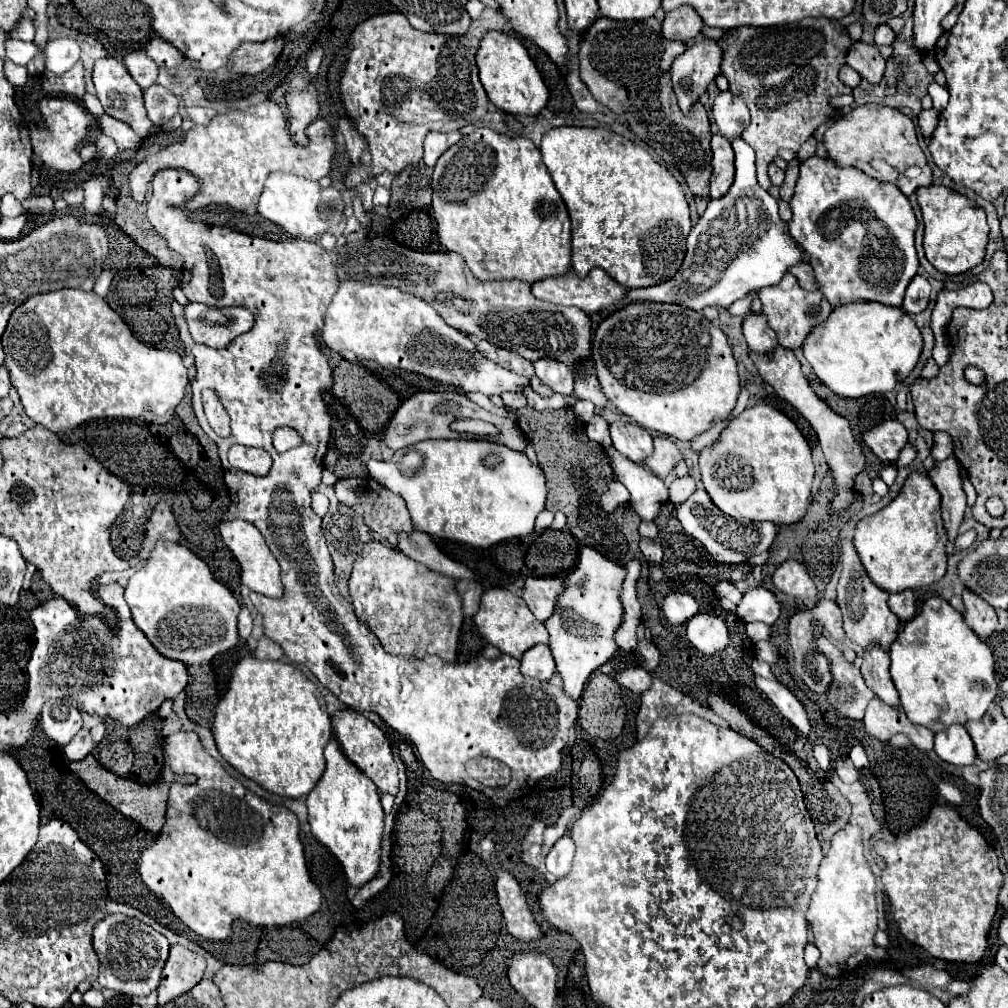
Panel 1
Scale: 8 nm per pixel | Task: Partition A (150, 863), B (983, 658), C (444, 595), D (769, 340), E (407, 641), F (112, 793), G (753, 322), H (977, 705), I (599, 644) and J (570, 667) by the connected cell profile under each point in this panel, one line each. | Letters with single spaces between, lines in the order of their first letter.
A
B H
C E
D G
F
I J

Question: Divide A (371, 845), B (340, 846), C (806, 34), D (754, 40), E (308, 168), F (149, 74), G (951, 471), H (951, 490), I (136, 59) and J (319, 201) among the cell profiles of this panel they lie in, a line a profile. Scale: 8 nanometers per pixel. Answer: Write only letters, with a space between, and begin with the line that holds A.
A B
C D
E
F I
G H
J

